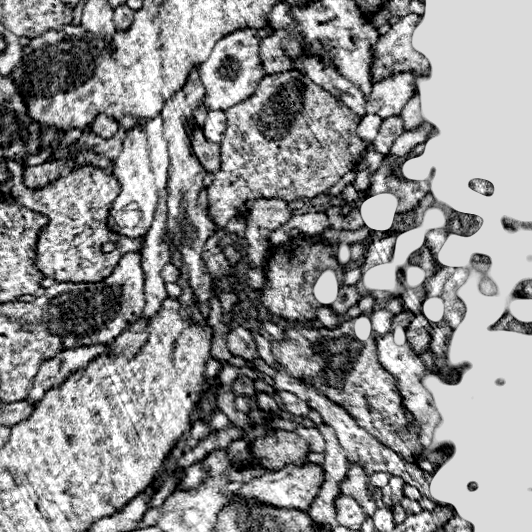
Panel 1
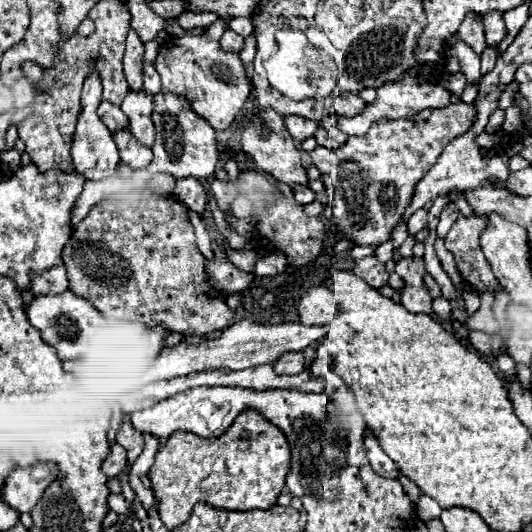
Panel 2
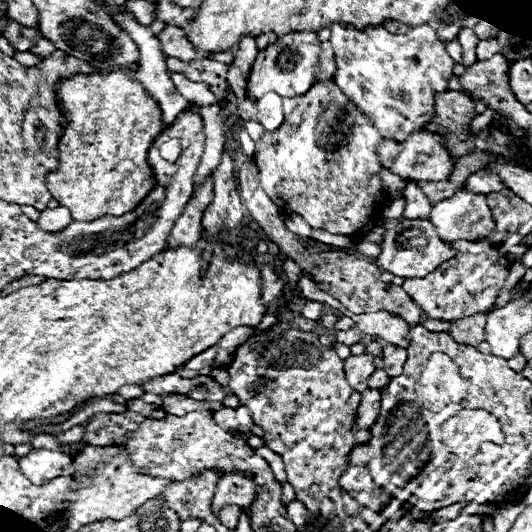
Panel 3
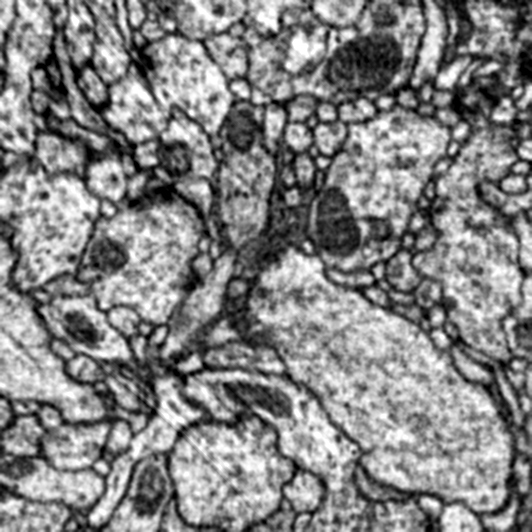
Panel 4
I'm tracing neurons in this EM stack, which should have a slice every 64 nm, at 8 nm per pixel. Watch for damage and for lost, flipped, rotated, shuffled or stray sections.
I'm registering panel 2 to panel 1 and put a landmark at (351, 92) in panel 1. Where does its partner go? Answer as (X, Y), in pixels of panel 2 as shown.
(88, 192)

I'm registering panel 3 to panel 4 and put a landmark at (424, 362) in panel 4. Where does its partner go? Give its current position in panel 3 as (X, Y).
(111, 368)

